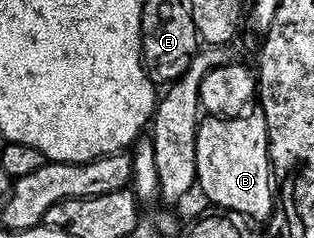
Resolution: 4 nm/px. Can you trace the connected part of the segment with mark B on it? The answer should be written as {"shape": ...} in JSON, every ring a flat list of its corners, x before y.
{"shape":[[255,110,255,112,248,111,246,114,237,115,223,119,210,115,204,115,199,122,199,129,197,130,197,170,195,171,195,179,197,181,198,191,203,191,213,203,216,204,216,209,226,210,227,212,239,212,246,216,248,221,255,222,255,220,263,220,272,215,273,207,271,208,271,200,273,204,273,169,271,166,271,153,269,151,269,141,267,139,267,119,262,114,262,111]]}

